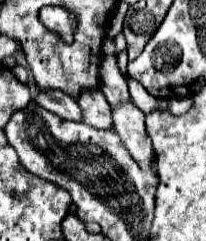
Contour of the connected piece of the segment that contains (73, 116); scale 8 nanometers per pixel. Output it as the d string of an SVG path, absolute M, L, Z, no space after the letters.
M49 91L49 93L39 93L37 97L37 103L41 107L45 107L47 111L59 115L61 119L67 119L67 121L81 121L81 109L77 105L77 101L61 91Z

